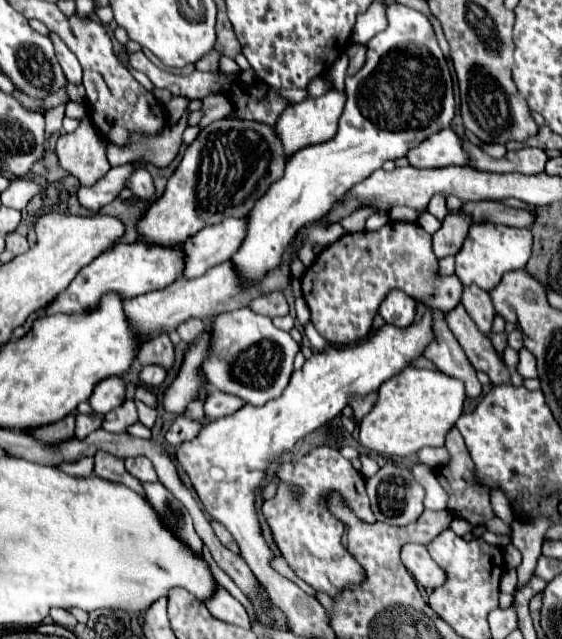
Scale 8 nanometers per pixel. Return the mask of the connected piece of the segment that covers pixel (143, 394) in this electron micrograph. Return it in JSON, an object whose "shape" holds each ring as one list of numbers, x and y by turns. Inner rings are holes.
{"shape":[[142,385,136,389,136,399,144,401,148,407,158,407,158,399,156,399,156,395,154,395,150,389,142,387]]}

